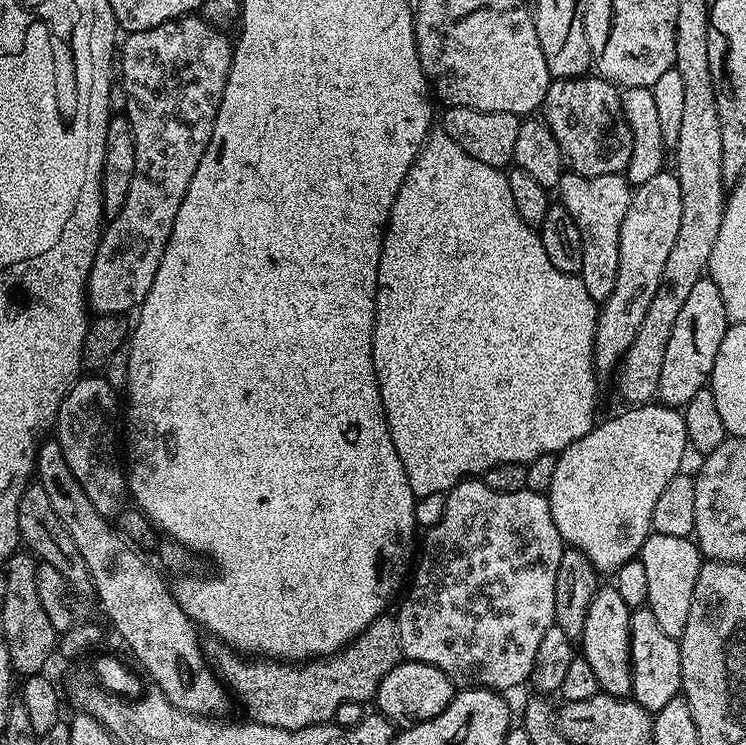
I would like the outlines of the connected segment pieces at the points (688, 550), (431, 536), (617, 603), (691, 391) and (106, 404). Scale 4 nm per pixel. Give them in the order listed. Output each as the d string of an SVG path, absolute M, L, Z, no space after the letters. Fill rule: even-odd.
M652 532L646 538L644 545L640 547L638 558L642 562L642 566L646 566L648 583L647 608L654 614L654 619L662 625L665 634L670 634L670 638L680 640L682 630L686 630L686 618L690 614L690 602L694 598L694 582L698 582L698 570L702 563L700 547L697 546L695 539L687 536L674 538L674 534Z
M465 478L447 493L441 520L425 536L412 585L410 580L400 612L395 613L401 653L407 659L438 666L453 684L464 688L490 688L504 694L507 688L527 685L542 634L554 627L554 581L566 547L554 526L547 495L527 490L502 494L490 490L483 479Z
M614 586L597 587L594 594L594 602L590 602L590 610L586 610L586 626L582 630L579 643L584 644L582 655L586 658L586 662L590 662L595 676L598 678L598 686L601 693L605 696L623 696L627 697L632 690L632 663L630 662L630 618L632 612L626 606L626 602L622 602L622 598L618 594L618 590Z
M710 278L694 282L690 295L686 297L674 330L670 330L670 342L666 342L666 358L662 358L662 374L658 377L656 396L659 403L670 408L683 409L685 404L698 394L712 379L714 358L718 358L718 346L730 326L726 306L722 306L722 294Z
M81 375L66 394L54 425L54 438L62 446L62 454L66 454L70 474L78 478L78 486L86 490L86 498L90 498L96 509L105 514L119 513L124 496L126 500L126 468L122 463L121 449L120 452L116 449L116 396L118 396L117 389L112 388L103 375Z

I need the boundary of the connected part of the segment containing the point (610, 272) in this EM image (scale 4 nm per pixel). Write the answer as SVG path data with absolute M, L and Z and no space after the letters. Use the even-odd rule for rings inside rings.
M568 170L560 177L558 202L570 210L570 218L574 218L578 234L582 234L582 270L578 274L586 286L586 294L590 294L594 301L602 302L614 294L618 278L618 240L633 191L627 175L618 172L579 176L577 172Z

